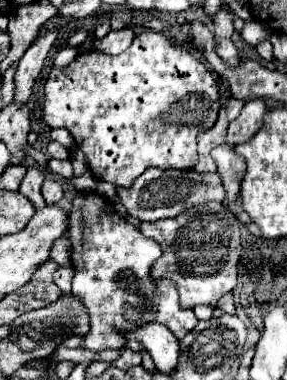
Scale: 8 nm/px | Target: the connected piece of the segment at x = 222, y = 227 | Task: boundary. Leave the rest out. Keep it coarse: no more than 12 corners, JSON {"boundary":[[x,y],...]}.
{"boundary":[[221,203],[141,223],[181,307],[237,285],[239,221]]}

